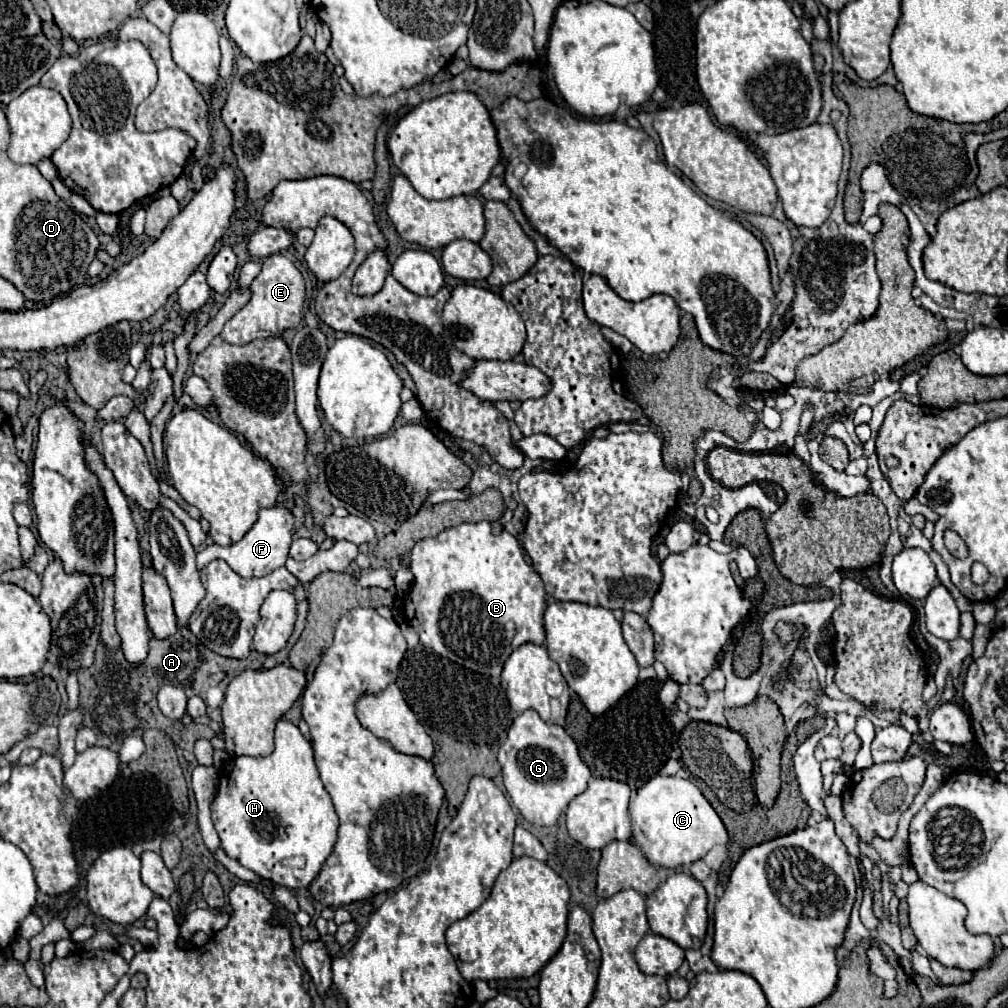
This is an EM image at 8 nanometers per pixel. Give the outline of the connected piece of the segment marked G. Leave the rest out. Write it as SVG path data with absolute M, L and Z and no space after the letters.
M525 710L513 720L507 740L499 748L503 784L523 818L535 826L553 826L567 804L587 788L589 768L579 758L577 744L559 724L547 724L535 710Z

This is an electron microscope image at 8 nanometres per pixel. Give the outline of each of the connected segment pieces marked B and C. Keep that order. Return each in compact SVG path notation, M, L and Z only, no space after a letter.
M491 522L459 524L443 530L435 538L425 538L411 550L413 586L405 600L405 614L409 624L417 630L421 644L445 656L473 672L499 676L503 662L509 654L525 644L543 644L543 612L545 612L545 588L533 566L527 564L523 550L515 536L509 532L495 532Z
M655 776L629 804L633 842L653 866L677 868L703 858L715 844L727 844L727 830L701 790L679 776Z

